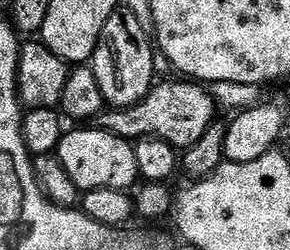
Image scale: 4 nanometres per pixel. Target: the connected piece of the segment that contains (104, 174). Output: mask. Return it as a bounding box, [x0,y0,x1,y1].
[58,127,140,191]

